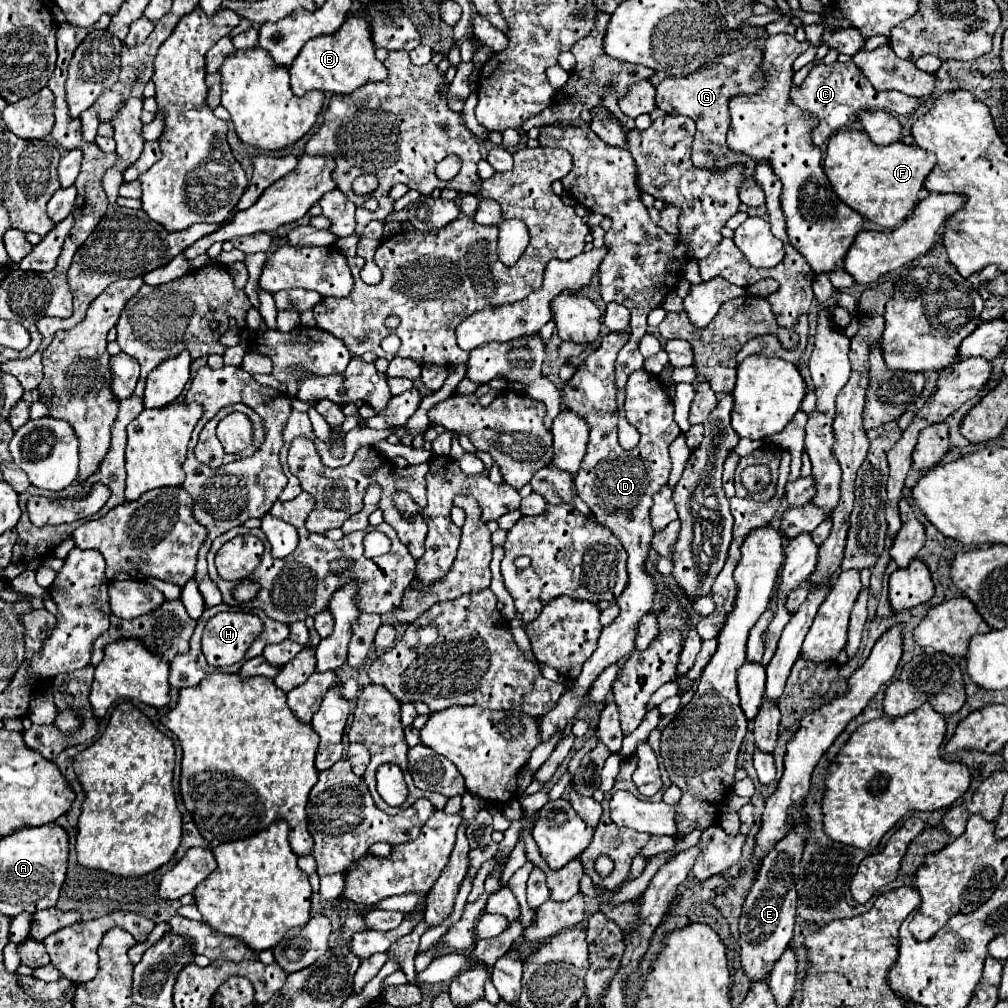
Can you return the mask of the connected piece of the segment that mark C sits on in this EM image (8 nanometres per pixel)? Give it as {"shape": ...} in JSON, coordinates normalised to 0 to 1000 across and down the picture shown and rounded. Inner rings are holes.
{"shape":[[[829,61],[825,64],[806,66],[806,70],[798,78],[798,82],[786,86],[784,100],[812,116],[812,124],[804,132],[808,144],[812,144],[812,146],[817,144],[835,126],[845,124],[851,118],[851,110],[879,108],[881,112],[887,112],[887,114],[903,114],[915,104],[913,98],[895,94],[891,90],[867,90],[867,86],[859,78],[859,74],[855,74],[855,70],[851,70],[851,66],[847,66],[847,61],[841,61],[841,63]]]}

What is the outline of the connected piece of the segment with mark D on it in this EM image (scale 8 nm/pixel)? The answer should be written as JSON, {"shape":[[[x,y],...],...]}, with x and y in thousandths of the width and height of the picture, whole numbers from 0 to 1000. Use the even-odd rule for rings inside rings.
{"shape":[[[603,330],[597,334],[595,342],[577,358],[562,384],[558,386],[560,402],[563,408],[575,412],[585,422],[585,439],[583,449],[577,457],[577,463],[569,475],[571,487],[575,495],[587,505],[591,517],[603,523],[617,539],[623,549],[623,580],[617,590],[611,594],[615,602],[613,612],[597,624],[593,634],[593,642],[589,650],[579,658],[577,668],[569,674],[569,680],[556,691],[554,699],[534,713],[536,717],[536,733],[546,735],[550,729],[558,729],[560,723],[569,715],[571,707],[575,705],[577,697],[581,695],[581,688],[589,674],[607,658],[613,658],[617,652],[629,648],[629,634],[633,626],[633,614],[641,610],[651,592],[651,576],[641,568],[641,555],[647,539],[647,523],[645,523],[645,499],[649,499],[649,491],[663,479],[665,471],[665,453],[663,441],[677,430],[675,424],[669,420],[669,402],[661,392],[657,378],[635,366],[623,374],[621,380],[621,396],[619,408],[621,416],[635,428],[633,443],[621,447],[615,443],[611,434],[611,420],[613,420],[613,404],[611,404],[611,386],[607,378],[609,358],[613,348],[623,338],[621,330]]]}

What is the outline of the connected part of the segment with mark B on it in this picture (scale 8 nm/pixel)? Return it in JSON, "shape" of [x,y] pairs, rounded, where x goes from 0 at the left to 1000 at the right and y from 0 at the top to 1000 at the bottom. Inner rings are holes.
{"shape":[[[347,15],[333,33],[312,37],[300,47],[296,59],[292,59],[292,63],[288,64],[288,86],[296,96],[300,96],[308,88],[343,94],[365,80],[381,80],[385,70],[381,63],[373,59],[371,51],[373,47],[369,43],[367,25],[361,17]]]}

